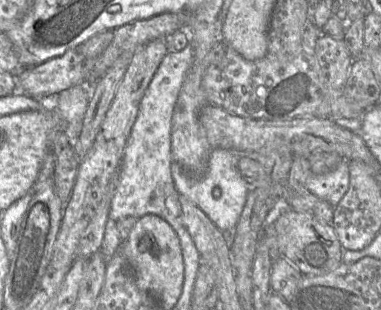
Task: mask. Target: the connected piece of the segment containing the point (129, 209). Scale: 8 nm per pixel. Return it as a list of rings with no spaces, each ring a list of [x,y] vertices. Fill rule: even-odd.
[[[189,43],[181,51],[169,51],[155,72],[139,106],[136,121],[124,148],[121,163],[116,174],[116,188],[106,223],[103,241],[99,251],[106,259],[110,259],[122,244],[116,228],[118,220],[131,216],[140,218],[146,214],[158,215],[166,220],[175,230],[181,244],[184,263],[184,282],[182,291],[194,289],[198,270],[202,262],[201,256],[187,229],[182,223],[182,211],[177,191],[171,175],[171,127],[175,105],[192,65],[194,51]]]

